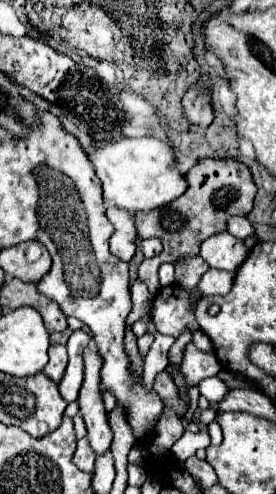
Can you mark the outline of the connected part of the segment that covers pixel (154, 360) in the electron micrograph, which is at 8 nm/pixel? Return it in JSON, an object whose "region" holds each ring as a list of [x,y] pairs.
{"region":[[[149,315],[145,316],[143,320],[147,324],[148,331],[154,335],[154,342],[144,359],[142,374],[144,385],[148,389],[152,389],[156,375],[163,371],[169,364],[169,349],[176,341],[176,338],[158,333]]]}

